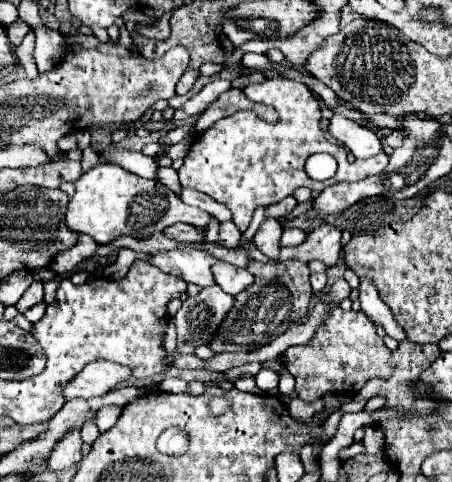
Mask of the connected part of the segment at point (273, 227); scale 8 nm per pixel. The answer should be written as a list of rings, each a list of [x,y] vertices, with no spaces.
[[[274,218],[264,220],[254,236],[254,244],[264,256],[276,260],[280,254],[280,234],[282,234],[282,226],[278,220]]]

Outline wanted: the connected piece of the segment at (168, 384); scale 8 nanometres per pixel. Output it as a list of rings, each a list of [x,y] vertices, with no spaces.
[[[166,378],[166,380],[160,384],[160,390],[162,390],[162,392],[180,394],[180,392],[186,392],[186,382],[180,380],[180,378]]]

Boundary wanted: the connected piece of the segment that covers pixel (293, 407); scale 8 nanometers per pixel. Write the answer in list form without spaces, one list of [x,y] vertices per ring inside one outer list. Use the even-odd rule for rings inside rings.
[[[292,398],[290,404],[288,404],[288,410],[290,410],[290,416],[292,418],[308,422],[318,410],[322,410],[322,406],[324,406],[324,400],[322,398],[318,398],[316,402],[304,402],[300,398]]]

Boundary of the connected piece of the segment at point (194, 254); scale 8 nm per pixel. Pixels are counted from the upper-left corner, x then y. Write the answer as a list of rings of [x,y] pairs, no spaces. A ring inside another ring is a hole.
[[[184,248],[184,250],[170,250],[170,252],[156,252],[150,260],[160,270],[174,274],[186,282],[198,284],[202,288],[214,284],[212,266],[218,262],[214,256],[202,250]]]

